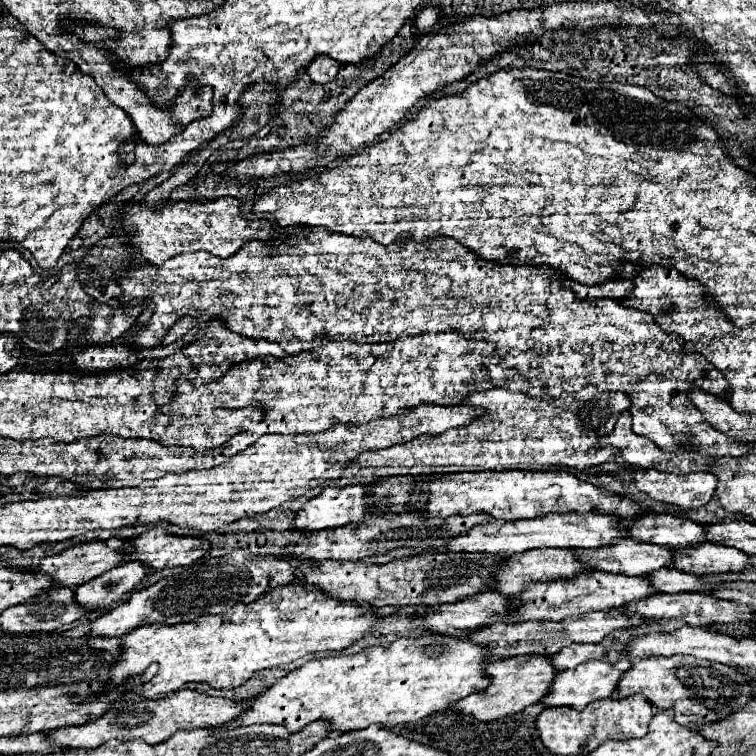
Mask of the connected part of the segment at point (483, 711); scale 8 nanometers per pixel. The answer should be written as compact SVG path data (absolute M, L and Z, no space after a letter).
M516 656L516 658L490 662L486 668L486 674L492 676L490 686L482 692L476 692L476 694L466 696L464 700L456 702L452 710L462 712L462 714L472 714L474 718L478 718L482 722L518 714L526 706L540 702L548 694L558 670L554 668L554 664L550 664L550 658L546 658L546 656Z

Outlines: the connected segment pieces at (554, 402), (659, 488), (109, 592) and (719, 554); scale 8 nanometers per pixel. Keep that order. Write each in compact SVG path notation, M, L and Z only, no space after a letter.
M584 386L578 392L564 392L560 398L544 396L532 398L522 392L508 392L502 388L492 388L486 392L474 392L462 400L462 404L476 406L486 410L484 416L474 418L468 426L454 428L450 432L430 436L422 434L406 444L396 444L386 450L366 452L360 456L362 466L378 468L378 466L446 466L446 464L462 464L462 466L478 466L482 470L502 470L516 464L550 464L550 466L570 466L576 470L596 466L614 458L616 450L612 446L598 446L598 438L606 436L614 430L618 416L630 408L630 398L624 392L600 392L594 386Z
M640 470L640 490L650 498L676 504L680 508L704 506L714 490L716 476L712 472L692 472L688 476L666 474L658 470Z
M134 560L128 564L120 564L118 568L82 584L76 588L76 600L86 610L98 610L98 608L110 608L110 604L118 602L122 596L130 594L140 586L140 582L148 576L148 568Z
M700 544L698 548L678 548L674 568L684 572L704 576L704 574L724 574L724 572L742 572L752 568L750 556L738 552L738 548L722 544Z

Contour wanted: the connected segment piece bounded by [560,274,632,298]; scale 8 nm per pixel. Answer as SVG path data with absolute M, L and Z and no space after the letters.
M562 274L560 282L562 282L562 286L576 292L578 298L604 298L604 296L626 298L626 296L630 296L630 290L632 290L630 280L608 280L608 282L602 282L596 286L584 286L584 284L578 284L578 282L574 282Z

